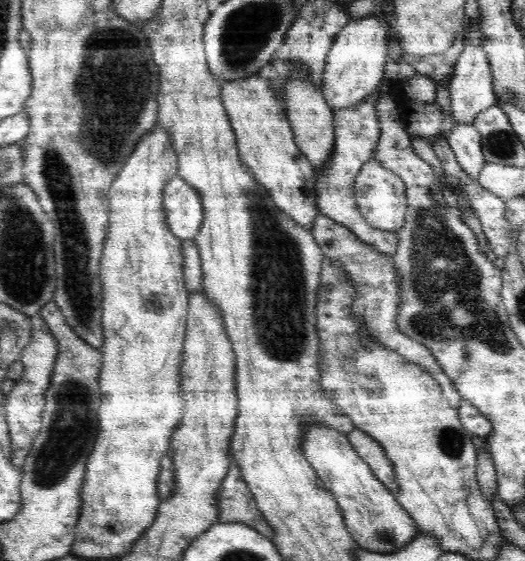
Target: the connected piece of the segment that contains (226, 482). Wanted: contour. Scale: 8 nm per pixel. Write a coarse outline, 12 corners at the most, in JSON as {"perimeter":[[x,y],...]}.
{"perimeter":[[237,465],[216,492],[217,523],[244,523],[273,541]]}

